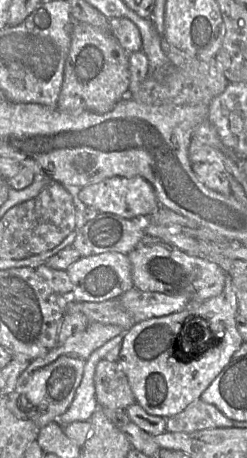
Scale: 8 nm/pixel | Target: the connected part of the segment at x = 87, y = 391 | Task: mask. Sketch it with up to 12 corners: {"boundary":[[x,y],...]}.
{"boundary":[[125,332],[90,355],[71,405],[55,420],[61,427],[90,421],[99,408],[96,365],[121,344]]}

